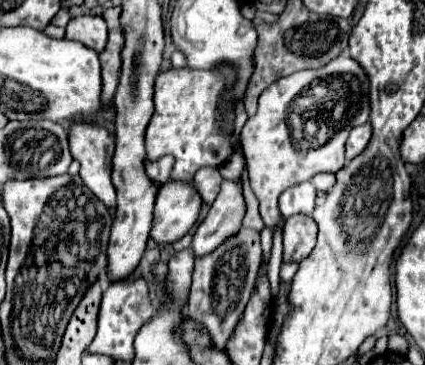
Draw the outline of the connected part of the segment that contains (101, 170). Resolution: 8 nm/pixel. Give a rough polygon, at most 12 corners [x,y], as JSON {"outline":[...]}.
{"outline":[[97,123],[69,125],[83,183],[113,209],[115,137]]}

